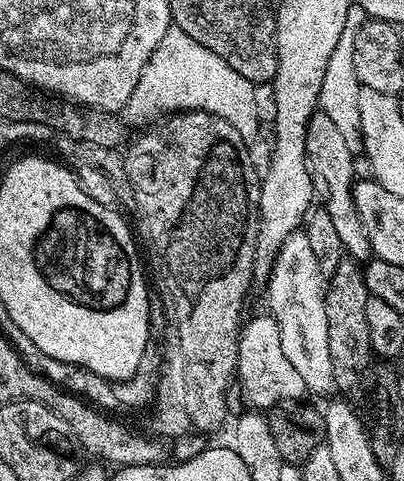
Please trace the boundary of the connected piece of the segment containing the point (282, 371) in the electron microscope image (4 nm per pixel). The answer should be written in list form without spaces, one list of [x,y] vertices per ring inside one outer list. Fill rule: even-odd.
[[[269,315],[255,317],[246,322],[239,331],[239,350],[237,351],[237,389],[243,392],[250,408],[255,411],[267,411],[280,403],[295,403],[308,396],[305,379],[301,379],[289,363],[285,351],[281,351],[281,331]]]

